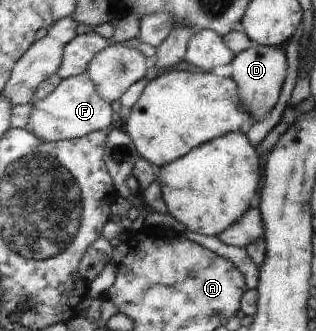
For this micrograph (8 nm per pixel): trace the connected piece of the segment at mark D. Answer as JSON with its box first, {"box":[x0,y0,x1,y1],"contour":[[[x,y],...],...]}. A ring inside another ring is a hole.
{"box":[231,44,288,122],"contour":[[[255,44],[252,48],[235,55],[231,68],[233,69],[231,77],[238,85],[239,98],[244,110],[252,114],[254,122],[262,122],[280,100],[282,86],[286,82],[286,72],[288,72],[286,51],[283,47]]]}

